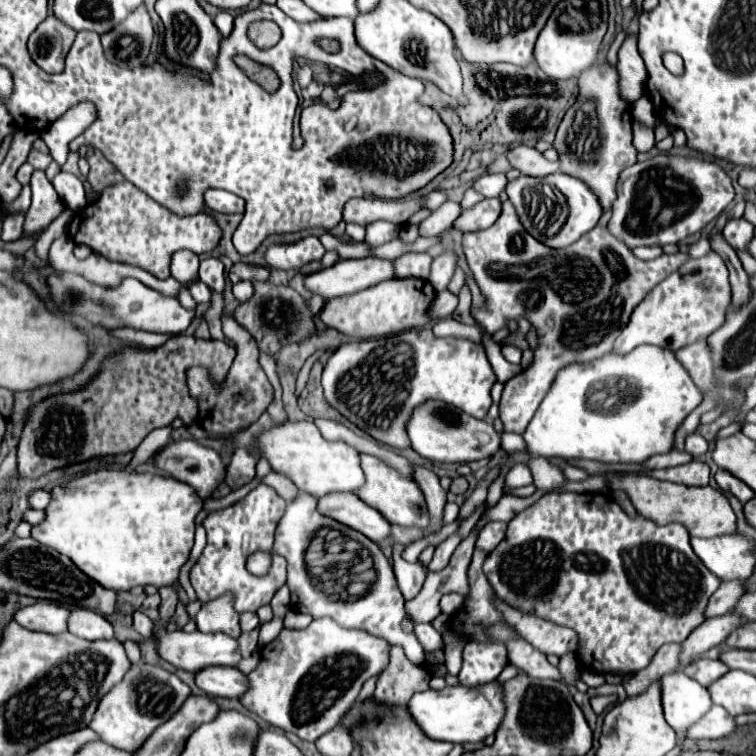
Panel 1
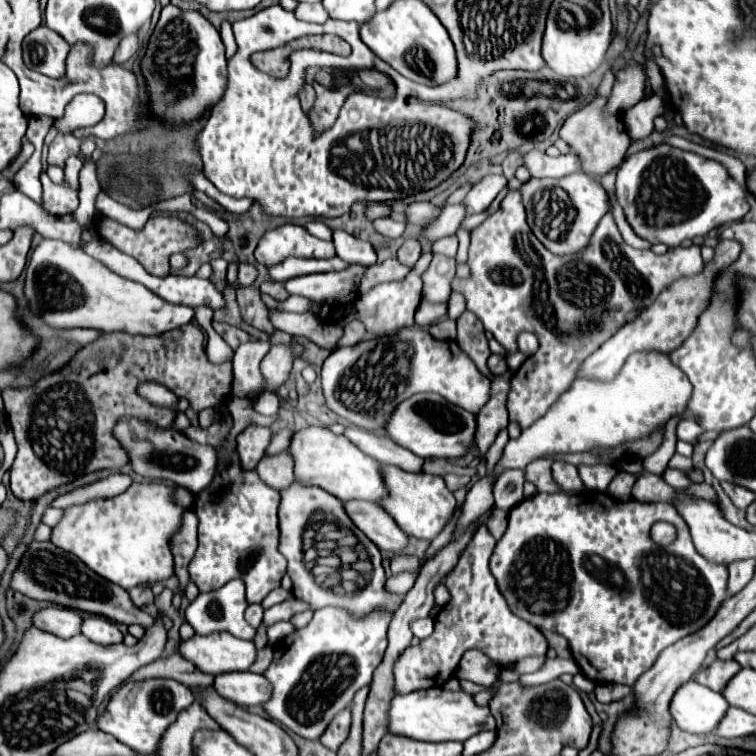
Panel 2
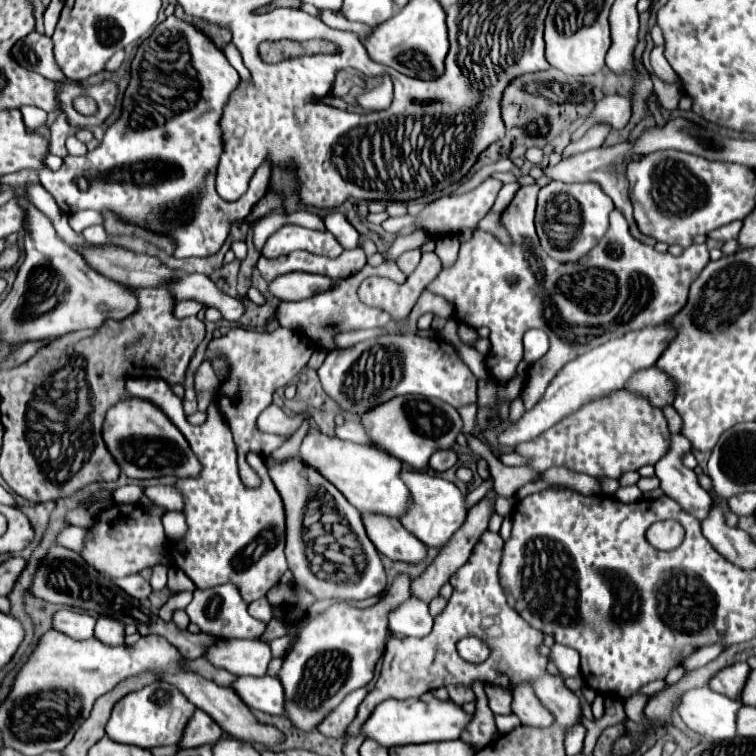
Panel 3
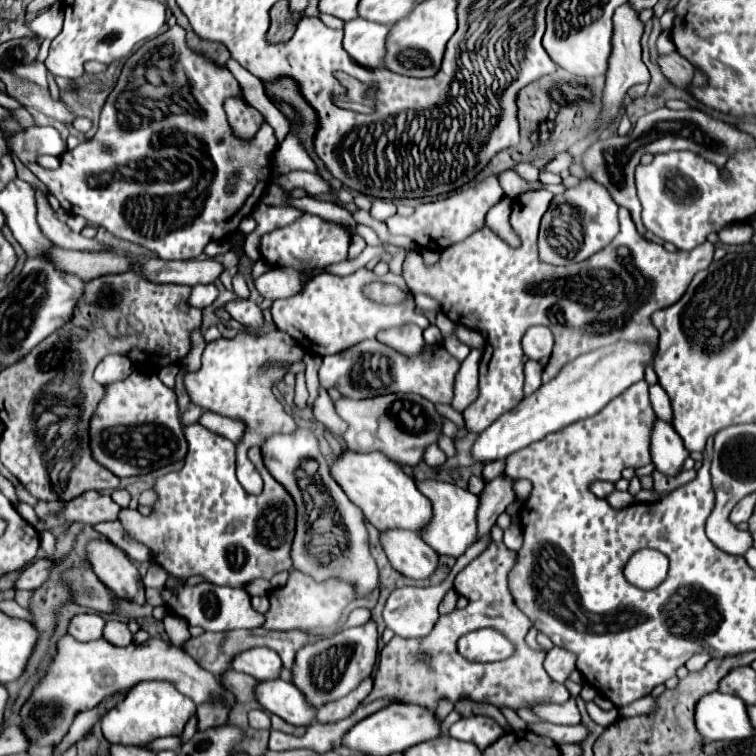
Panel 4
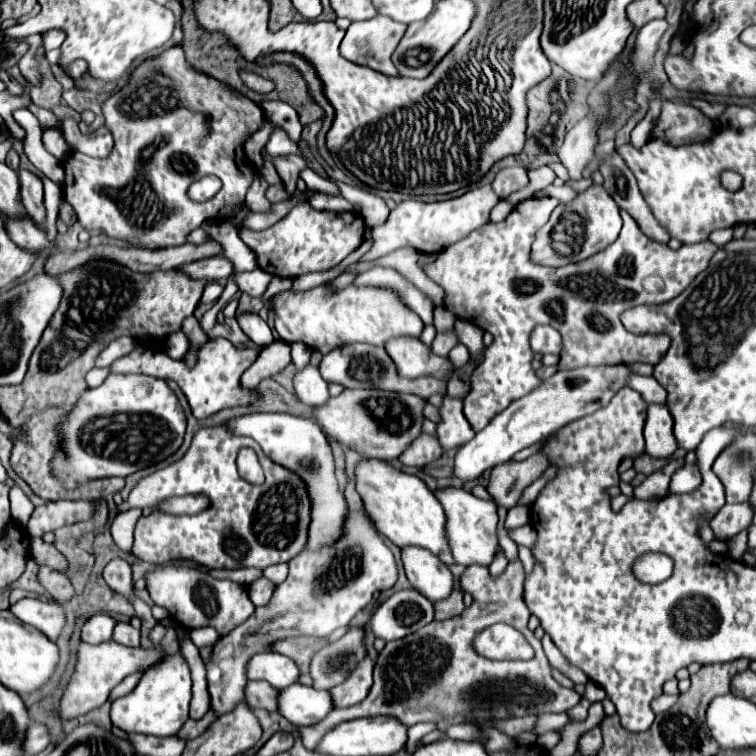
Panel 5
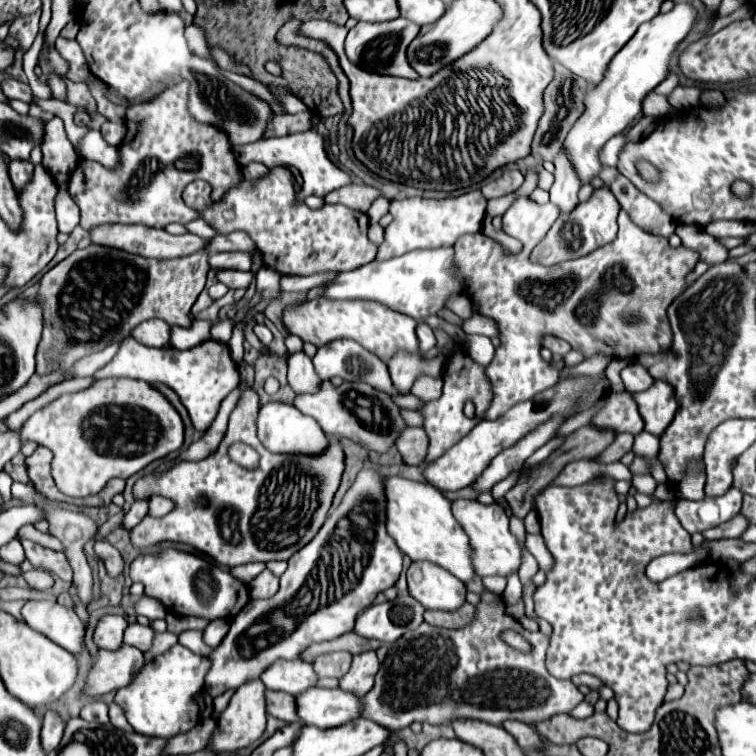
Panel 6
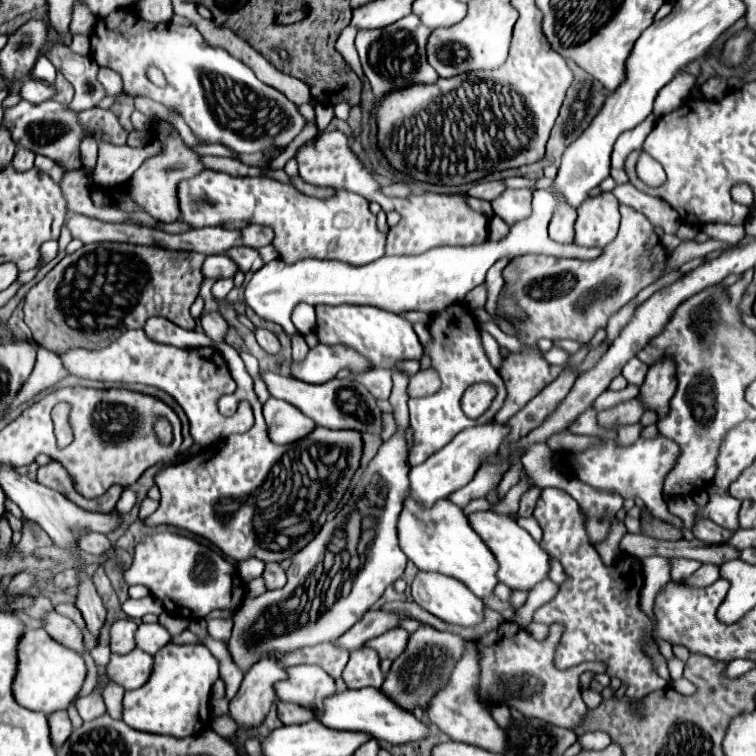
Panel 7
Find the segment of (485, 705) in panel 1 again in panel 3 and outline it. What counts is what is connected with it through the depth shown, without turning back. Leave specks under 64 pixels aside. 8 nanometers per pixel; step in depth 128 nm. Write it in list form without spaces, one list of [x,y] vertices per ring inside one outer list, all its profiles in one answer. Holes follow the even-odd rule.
[[[430,692],[428,698],[408,698],[408,700],[386,700],[376,706],[372,716],[362,726],[360,734],[368,740],[376,740],[384,748],[406,746],[406,744],[422,744],[422,742],[440,742],[460,738],[460,732],[468,724],[470,716],[462,712],[458,704],[440,702]],[[508,714],[508,716],[496,716],[496,728],[500,734],[506,734],[510,732],[512,728],[516,728],[520,724],[518,716],[516,714]]]

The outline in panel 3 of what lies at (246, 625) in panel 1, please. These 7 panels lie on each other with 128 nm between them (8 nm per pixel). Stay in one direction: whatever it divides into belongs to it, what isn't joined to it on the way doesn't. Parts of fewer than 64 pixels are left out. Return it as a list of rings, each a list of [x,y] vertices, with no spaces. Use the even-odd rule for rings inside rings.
[[[260,598],[260,600],[254,600],[254,602],[248,606],[248,612],[250,612],[252,616],[256,616],[258,620],[270,622],[270,618],[272,618],[272,604],[270,604],[266,598]]]

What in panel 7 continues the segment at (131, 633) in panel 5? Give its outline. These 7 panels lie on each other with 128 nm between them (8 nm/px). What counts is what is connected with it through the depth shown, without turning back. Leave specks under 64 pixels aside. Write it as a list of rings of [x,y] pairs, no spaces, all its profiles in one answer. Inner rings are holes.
[[[140,624],[136,630],[136,646],[148,654],[156,654],[170,642],[170,632],[162,628],[162,624]]]

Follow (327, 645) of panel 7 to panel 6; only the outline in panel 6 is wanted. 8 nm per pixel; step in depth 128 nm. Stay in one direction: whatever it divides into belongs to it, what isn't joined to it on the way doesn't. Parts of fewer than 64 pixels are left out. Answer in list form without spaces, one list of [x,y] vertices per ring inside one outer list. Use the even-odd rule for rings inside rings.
[[[326,652],[314,658],[314,668],[320,676],[330,676],[330,678],[342,678],[352,662],[350,652]]]

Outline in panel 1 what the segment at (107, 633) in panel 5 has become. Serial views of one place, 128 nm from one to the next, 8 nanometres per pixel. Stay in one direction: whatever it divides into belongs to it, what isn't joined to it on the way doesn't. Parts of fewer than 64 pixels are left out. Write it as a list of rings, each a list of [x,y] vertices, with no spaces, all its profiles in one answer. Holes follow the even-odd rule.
[[[36,602],[16,612],[16,622],[28,630],[60,634],[68,630],[70,610],[52,602]]]

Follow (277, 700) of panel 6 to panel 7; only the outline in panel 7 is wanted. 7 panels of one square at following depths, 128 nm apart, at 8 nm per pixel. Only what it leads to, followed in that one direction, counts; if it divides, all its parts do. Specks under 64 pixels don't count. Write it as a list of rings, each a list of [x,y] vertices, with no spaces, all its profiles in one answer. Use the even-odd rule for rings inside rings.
[[[278,702],[278,718],[284,724],[304,724],[304,722],[310,722],[314,716],[312,716],[312,712],[308,712],[308,708]]]

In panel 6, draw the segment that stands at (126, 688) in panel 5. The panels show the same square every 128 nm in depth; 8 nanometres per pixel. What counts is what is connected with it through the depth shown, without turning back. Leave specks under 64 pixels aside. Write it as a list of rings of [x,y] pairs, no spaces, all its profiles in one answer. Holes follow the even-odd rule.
[[[156,634],[156,644],[154,644],[152,652],[146,652],[144,654],[146,656],[146,662],[150,662],[154,656],[170,650],[176,642],[178,642],[178,636],[176,634]]]

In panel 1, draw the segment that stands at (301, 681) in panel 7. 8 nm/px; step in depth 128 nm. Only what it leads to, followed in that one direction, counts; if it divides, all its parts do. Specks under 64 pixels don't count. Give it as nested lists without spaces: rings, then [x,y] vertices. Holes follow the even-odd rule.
[[[174,630],[174,632],[158,632],[156,634],[158,642],[156,642],[156,648],[160,652],[160,656],[174,664],[176,668],[182,668],[182,670],[188,670],[188,672],[200,672],[208,666],[238,666],[238,662],[242,660],[242,652],[240,652],[240,644],[222,634],[222,632],[212,632],[212,634],[204,634],[204,632],[182,632],[182,630]]]

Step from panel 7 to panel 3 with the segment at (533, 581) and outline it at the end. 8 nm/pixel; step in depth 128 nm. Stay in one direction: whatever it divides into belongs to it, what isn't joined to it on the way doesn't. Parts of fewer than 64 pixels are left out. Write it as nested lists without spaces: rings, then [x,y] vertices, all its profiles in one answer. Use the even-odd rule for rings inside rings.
[[[402,472],[402,480],[408,484],[408,488],[412,492],[412,512],[408,512],[408,516],[404,516],[404,520],[402,520],[404,528],[408,528],[408,532],[412,532],[426,546],[442,548],[454,536],[454,532],[464,524],[464,520],[468,516],[466,496],[456,488],[456,484],[430,476],[430,474]]]

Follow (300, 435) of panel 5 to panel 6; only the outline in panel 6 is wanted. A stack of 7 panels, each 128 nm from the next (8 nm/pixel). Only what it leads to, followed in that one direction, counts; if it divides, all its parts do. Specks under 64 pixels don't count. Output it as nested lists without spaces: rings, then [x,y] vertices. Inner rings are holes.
[[[268,402],[268,404],[264,404],[260,408],[258,436],[260,436],[260,442],[270,452],[280,452],[280,454],[288,454],[288,452],[322,452],[326,448],[326,444],[328,444],[326,434],[322,432],[320,424],[314,418],[302,414],[292,404],[284,404],[284,402]]]

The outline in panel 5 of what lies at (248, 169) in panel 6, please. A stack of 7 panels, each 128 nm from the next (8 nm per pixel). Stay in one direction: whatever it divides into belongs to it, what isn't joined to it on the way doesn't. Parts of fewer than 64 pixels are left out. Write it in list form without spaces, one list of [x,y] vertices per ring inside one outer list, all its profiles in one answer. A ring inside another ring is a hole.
[[[256,170],[254,174],[254,182],[246,194],[246,204],[250,210],[270,210],[271,203],[266,199],[266,190],[268,189],[269,184],[264,180],[262,172]]]

